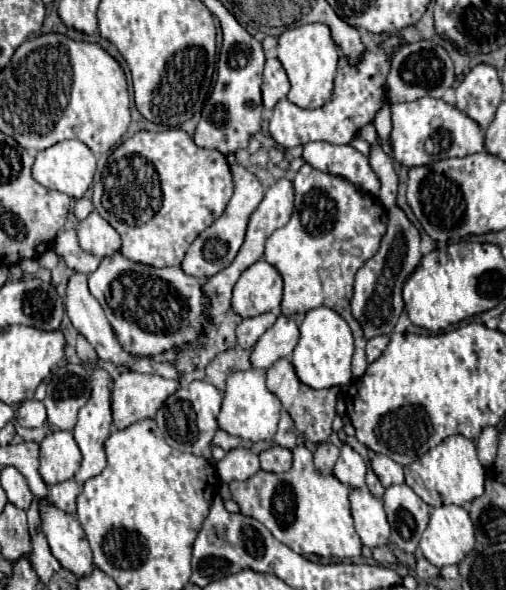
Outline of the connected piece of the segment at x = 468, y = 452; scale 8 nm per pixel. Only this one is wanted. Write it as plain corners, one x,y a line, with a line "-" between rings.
461,435
445,437
445,441
441,441
437,447
429,449
423,457
405,465
403,469
405,469
405,483
431,507
439,507
445,503
463,505
483,493
485,469
477,459
475,443

